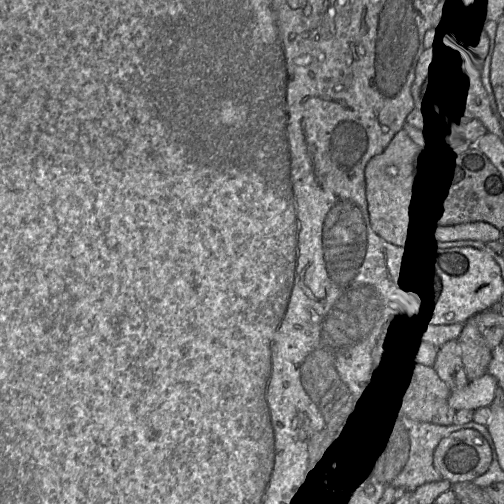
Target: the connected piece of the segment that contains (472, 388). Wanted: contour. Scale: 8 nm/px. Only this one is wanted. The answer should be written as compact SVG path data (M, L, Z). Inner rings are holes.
M487 373L481 378L470 381L465 387L452 391L449 404L454 410L490 407L497 388L497 380Z

